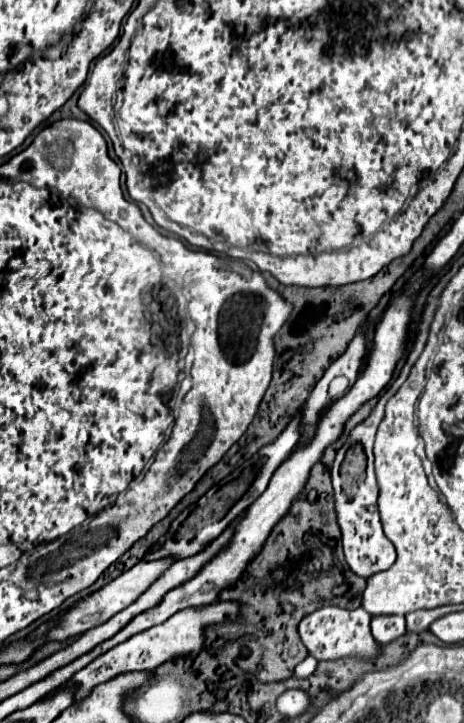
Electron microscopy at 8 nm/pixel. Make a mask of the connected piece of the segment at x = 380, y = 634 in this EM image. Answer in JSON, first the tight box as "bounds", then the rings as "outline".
{"bounds":[372,615,406,643],"outline":[[[388,615],[372,619],[372,635],[380,643],[392,643],[406,633],[406,620],[404,616]]]}

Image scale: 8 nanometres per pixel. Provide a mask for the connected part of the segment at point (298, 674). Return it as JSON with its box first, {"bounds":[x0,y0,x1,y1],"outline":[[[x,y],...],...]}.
{"bounds":[294,655,318,679],"outline":[[[308,655],[298,667],[296,667],[296,671],[294,671],[294,677],[296,679],[308,679],[314,671],[316,671],[318,665],[318,661],[312,655]]]}

